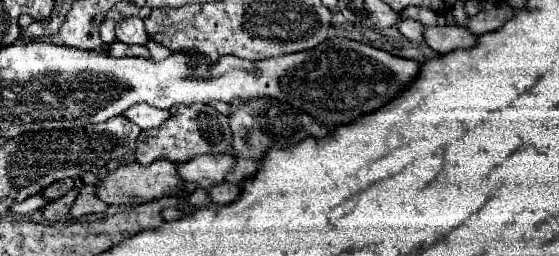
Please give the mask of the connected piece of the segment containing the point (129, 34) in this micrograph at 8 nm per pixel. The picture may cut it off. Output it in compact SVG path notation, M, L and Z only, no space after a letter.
M129 16L119 20L115 26L115 36L123 44L147 44L149 40L143 20L139 16Z

